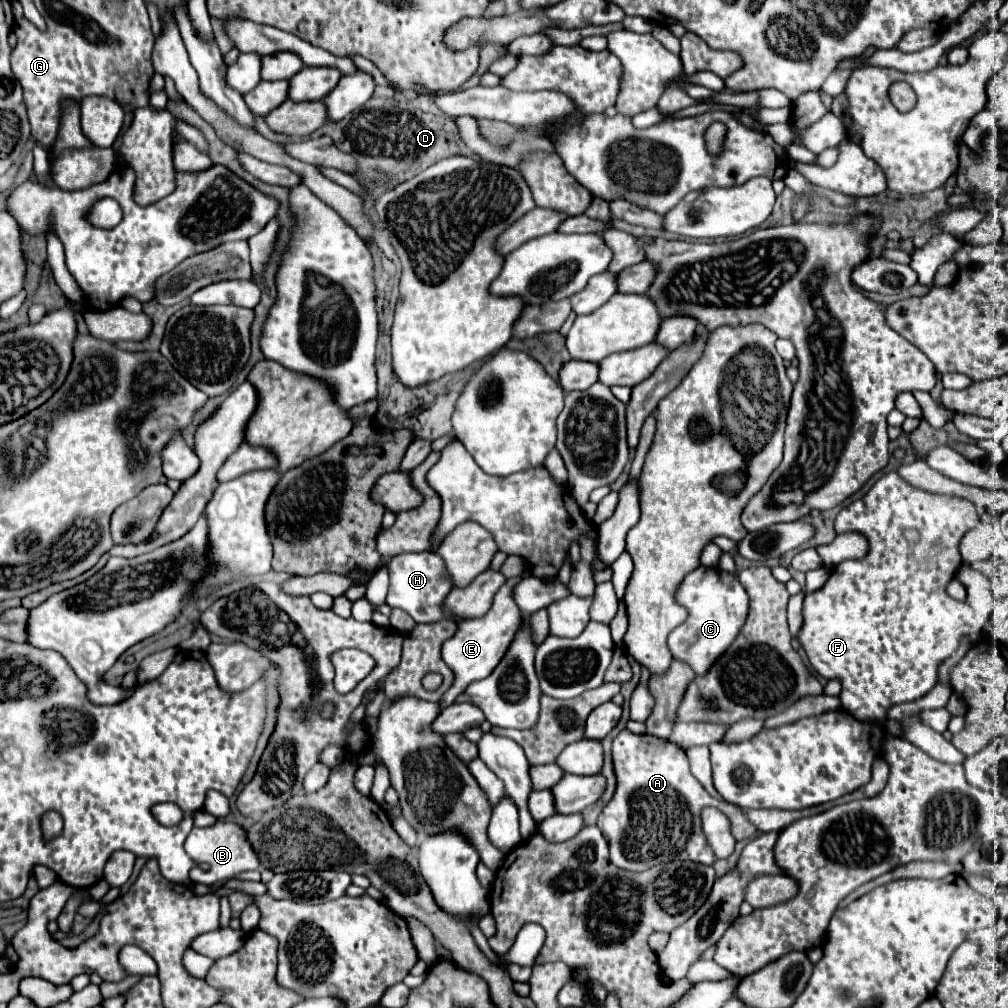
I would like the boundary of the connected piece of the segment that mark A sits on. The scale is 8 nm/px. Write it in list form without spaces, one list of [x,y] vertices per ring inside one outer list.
[[[622,729],[612,741],[612,763],[616,791],[598,817],[598,829],[604,833],[610,845],[610,861],[620,869],[644,871],[676,859],[712,865],[716,857],[708,847],[700,823],[700,811],[706,805],[718,807],[728,815],[731,833],[736,841],[750,839],[758,833],[742,807],[710,797],[704,787],[696,783],[696,777],[690,773],[684,749],[676,747],[668,739],[658,739],[654,735],[634,735],[628,729]]]

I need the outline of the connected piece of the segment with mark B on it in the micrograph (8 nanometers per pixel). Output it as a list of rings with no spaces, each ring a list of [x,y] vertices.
[[[218,819],[210,827],[194,827],[184,841],[184,849],[196,863],[190,871],[190,879],[194,883],[224,885],[228,879],[236,877],[238,873],[260,869],[260,859],[252,847],[252,843],[248,841],[248,831],[232,821]]]

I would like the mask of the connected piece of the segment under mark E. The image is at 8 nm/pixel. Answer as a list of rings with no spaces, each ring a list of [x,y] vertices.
[[[522,577],[510,579],[496,595],[492,601],[490,611],[484,617],[478,619],[466,619],[458,623],[458,631],[454,637],[446,639],[442,645],[442,661],[452,669],[454,673],[454,683],[452,687],[444,693],[440,707],[448,707],[456,701],[456,697],[468,687],[468,683],[478,681],[488,677],[494,667],[500,663],[504,657],[504,651],[508,649],[508,643],[512,643],[512,635],[516,635],[516,627],[520,627],[520,609],[512,599],[512,587],[520,581]]]

